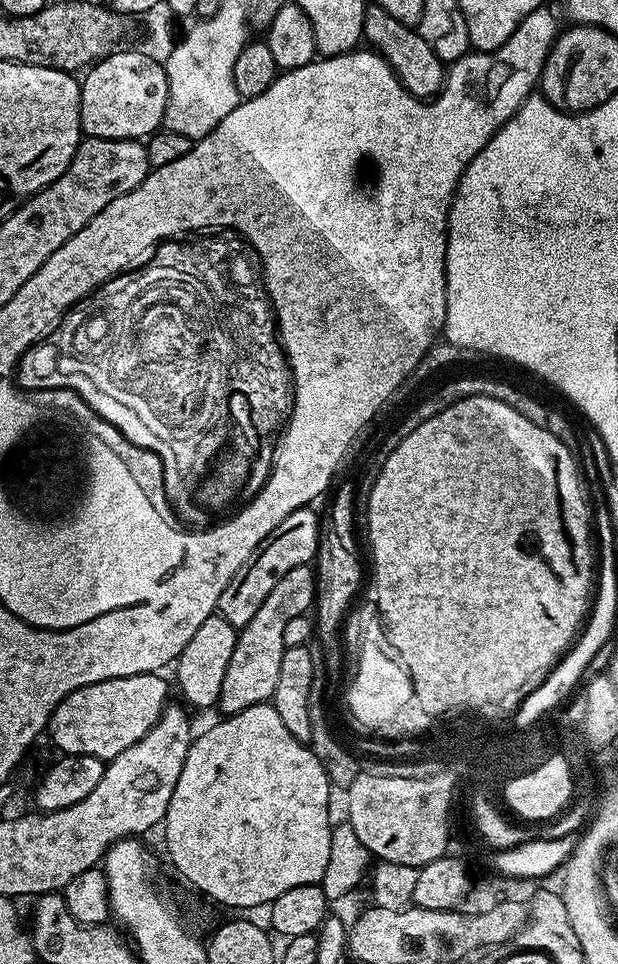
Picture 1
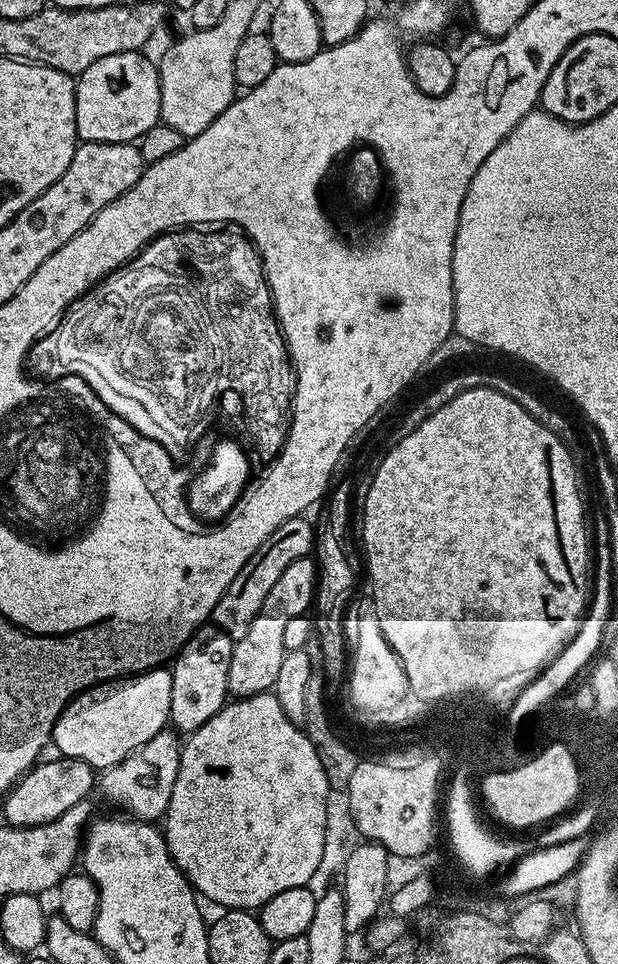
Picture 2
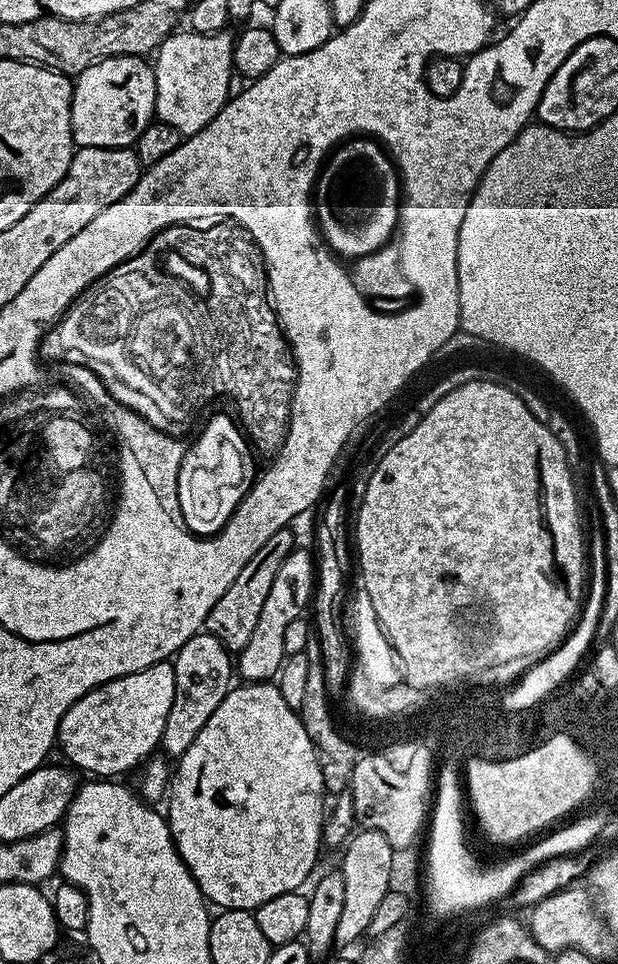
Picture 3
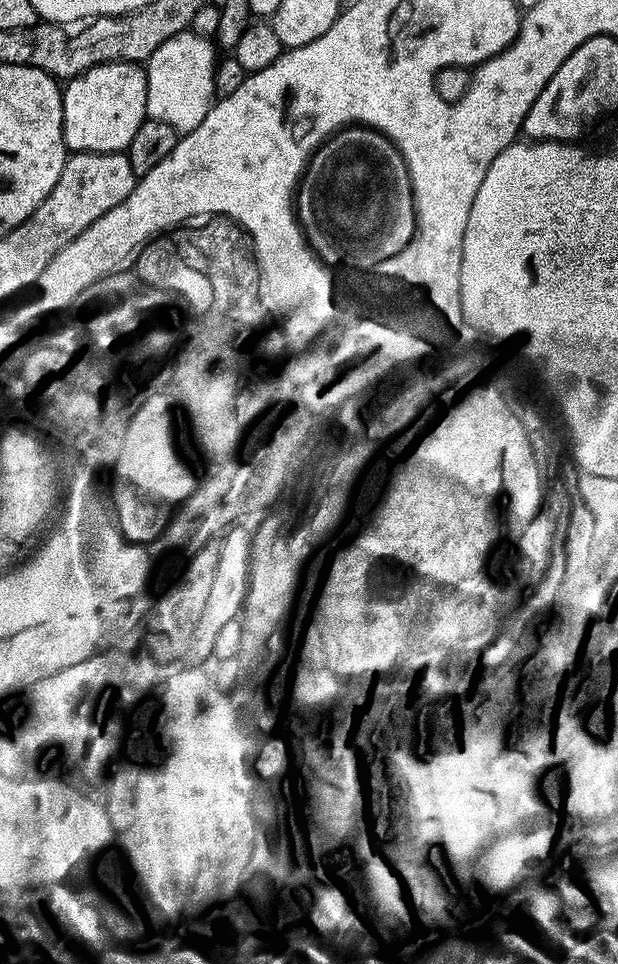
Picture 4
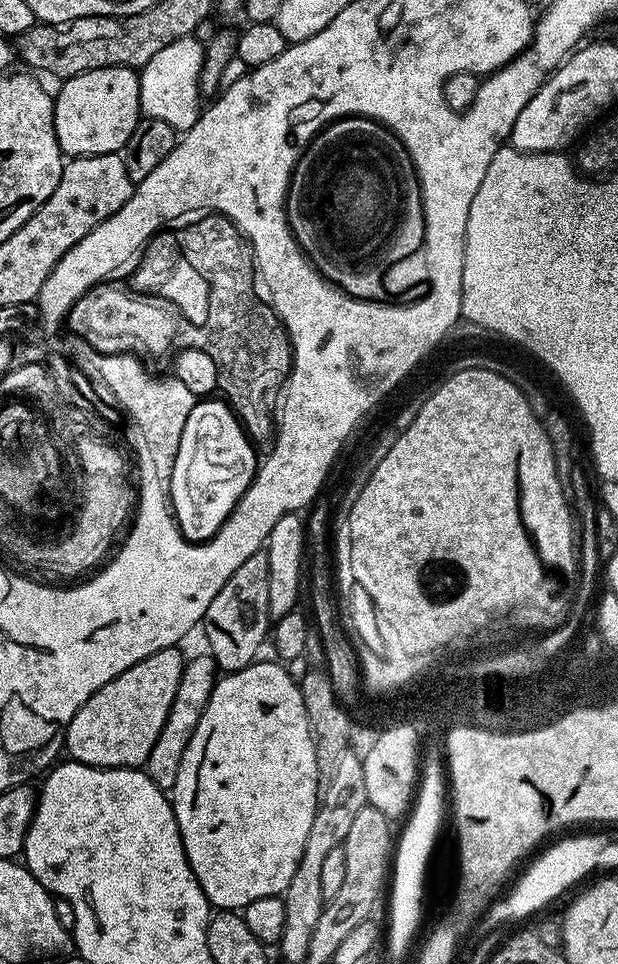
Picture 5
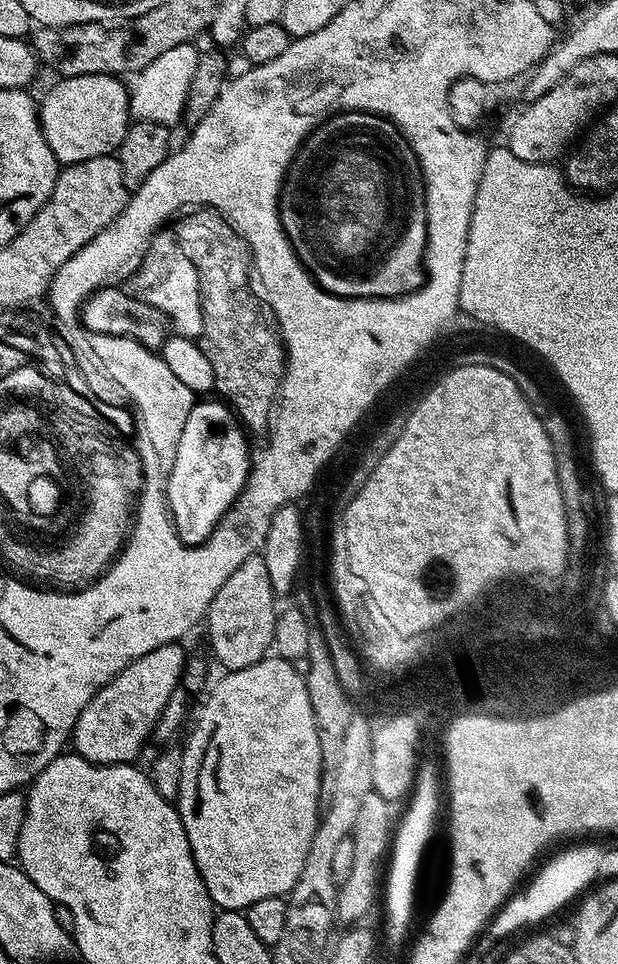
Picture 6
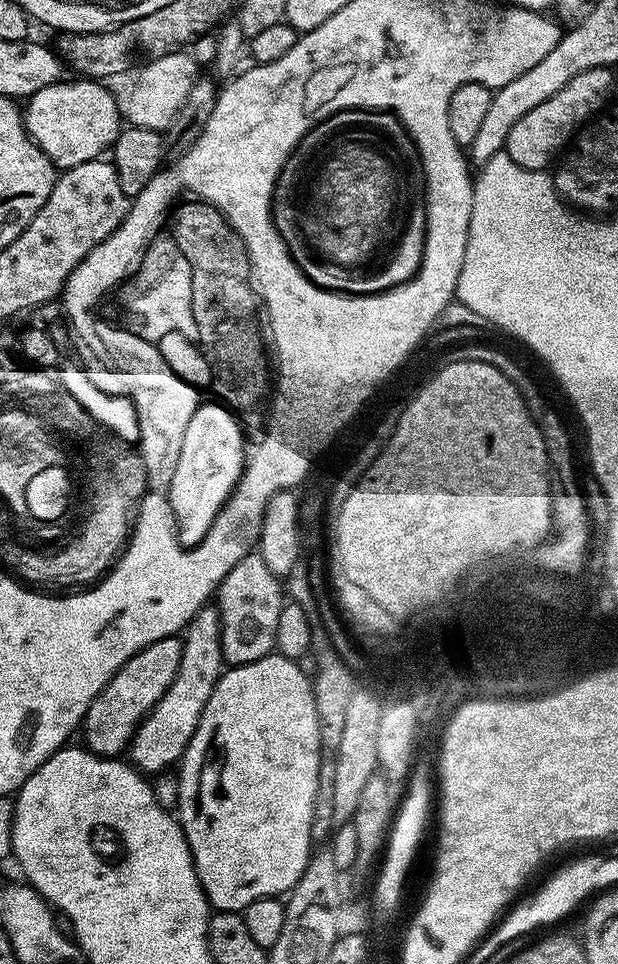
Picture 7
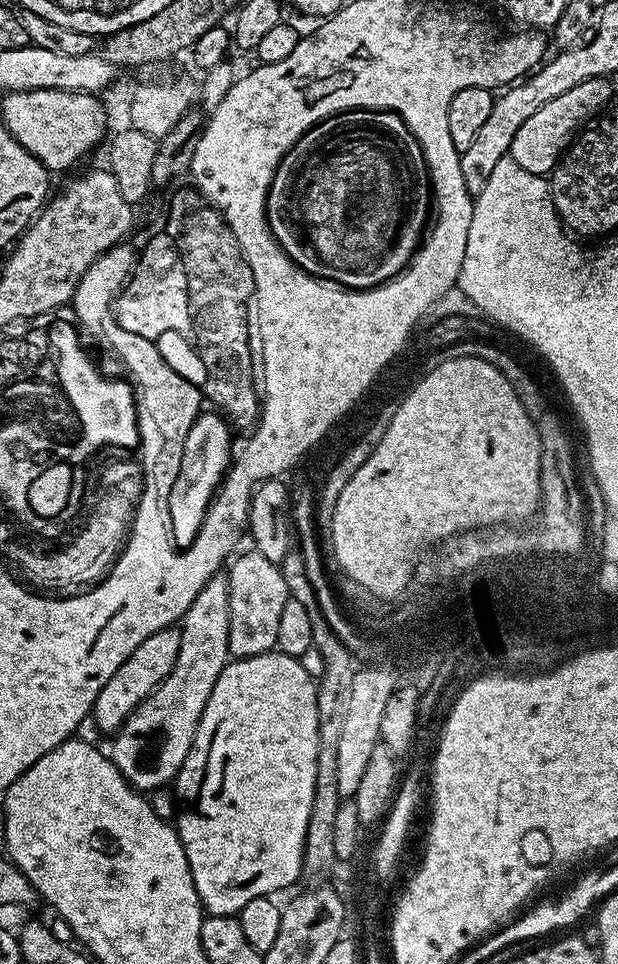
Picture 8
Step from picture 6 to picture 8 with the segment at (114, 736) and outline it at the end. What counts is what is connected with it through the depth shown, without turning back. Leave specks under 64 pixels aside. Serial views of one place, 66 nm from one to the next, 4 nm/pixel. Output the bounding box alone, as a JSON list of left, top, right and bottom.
[91,627,179,734]

